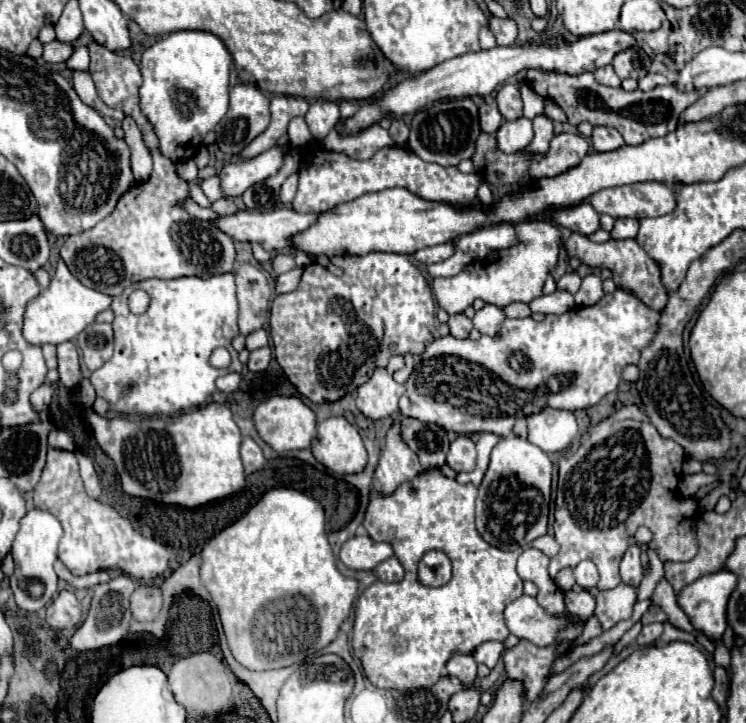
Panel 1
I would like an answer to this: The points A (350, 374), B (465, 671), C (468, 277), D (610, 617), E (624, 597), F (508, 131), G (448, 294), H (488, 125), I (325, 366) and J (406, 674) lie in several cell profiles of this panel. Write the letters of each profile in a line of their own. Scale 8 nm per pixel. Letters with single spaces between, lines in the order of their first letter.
A I
B
C G
D E
F
H
J

